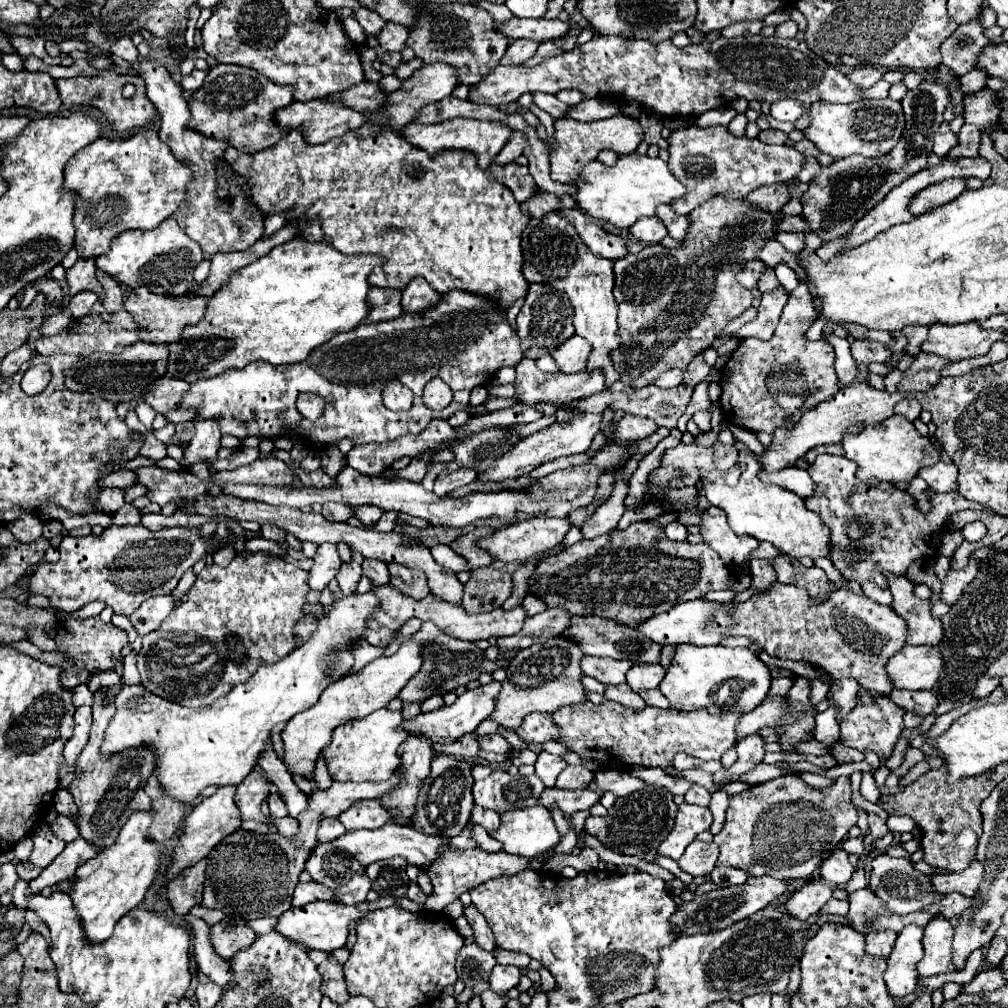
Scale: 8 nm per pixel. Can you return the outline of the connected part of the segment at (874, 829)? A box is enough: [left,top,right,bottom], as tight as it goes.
[868,814,890,844]

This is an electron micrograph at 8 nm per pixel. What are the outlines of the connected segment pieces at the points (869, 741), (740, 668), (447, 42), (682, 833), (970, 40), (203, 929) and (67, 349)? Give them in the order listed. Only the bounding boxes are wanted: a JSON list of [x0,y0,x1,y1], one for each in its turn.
[[840,694,904,758],[660,644,772,714],[408,4,508,86],[658,802,712,860],[942,18,990,76],[186,914,232,988],[34,302,142,356]]

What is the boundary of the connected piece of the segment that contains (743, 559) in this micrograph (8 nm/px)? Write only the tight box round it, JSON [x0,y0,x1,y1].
[700,506,758,570]

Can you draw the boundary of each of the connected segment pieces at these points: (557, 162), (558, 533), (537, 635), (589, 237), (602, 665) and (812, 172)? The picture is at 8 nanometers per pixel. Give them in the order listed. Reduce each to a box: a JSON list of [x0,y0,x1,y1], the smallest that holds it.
[[550,114,644,184],[480,518,570,564],[498,608,572,650],[560,208,628,260],[582,656,632,686],[798,158,820,182]]

